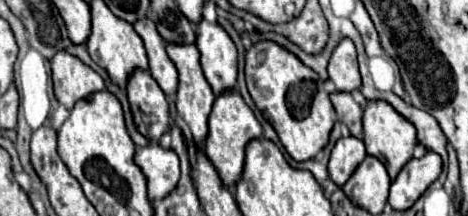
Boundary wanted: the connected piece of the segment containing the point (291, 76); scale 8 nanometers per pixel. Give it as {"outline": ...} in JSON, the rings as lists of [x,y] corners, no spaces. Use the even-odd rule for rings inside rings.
{"outline":[[[259,41],[245,53],[245,79],[257,109],[273,125],[285,151],[295,161],[313,159],[327,145],[337,117],[317,71],[305,67],[305,63],[301,63],[283,45],[275,41]]]}

